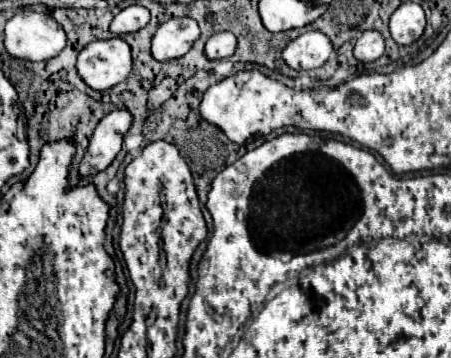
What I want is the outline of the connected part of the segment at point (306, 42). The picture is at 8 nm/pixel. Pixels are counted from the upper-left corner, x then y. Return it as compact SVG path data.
M315 30L305 32L291 40L281 56L293 70L311 70L323 66L329 60L331 52L333 52L331 40L323 32Z

